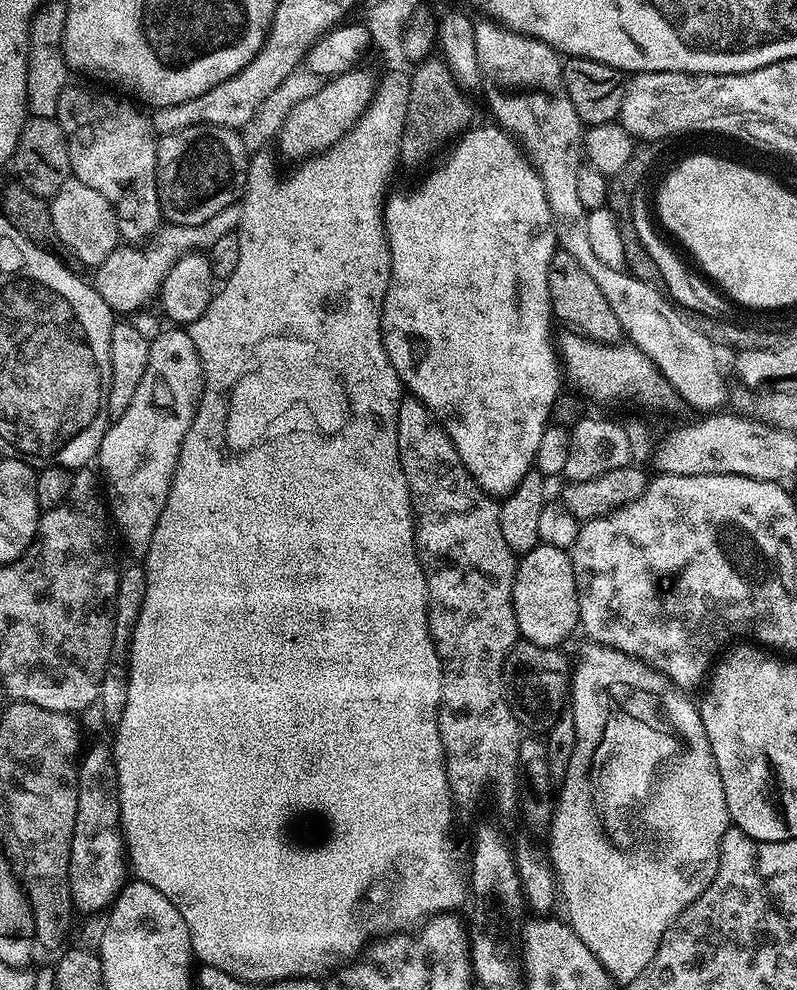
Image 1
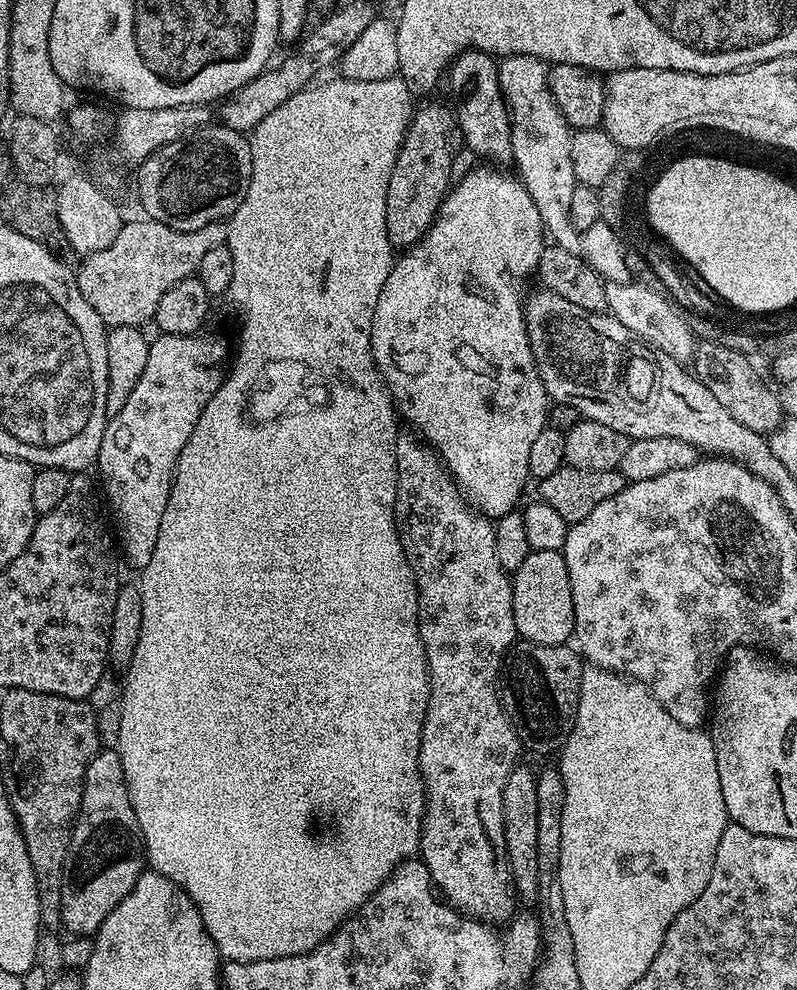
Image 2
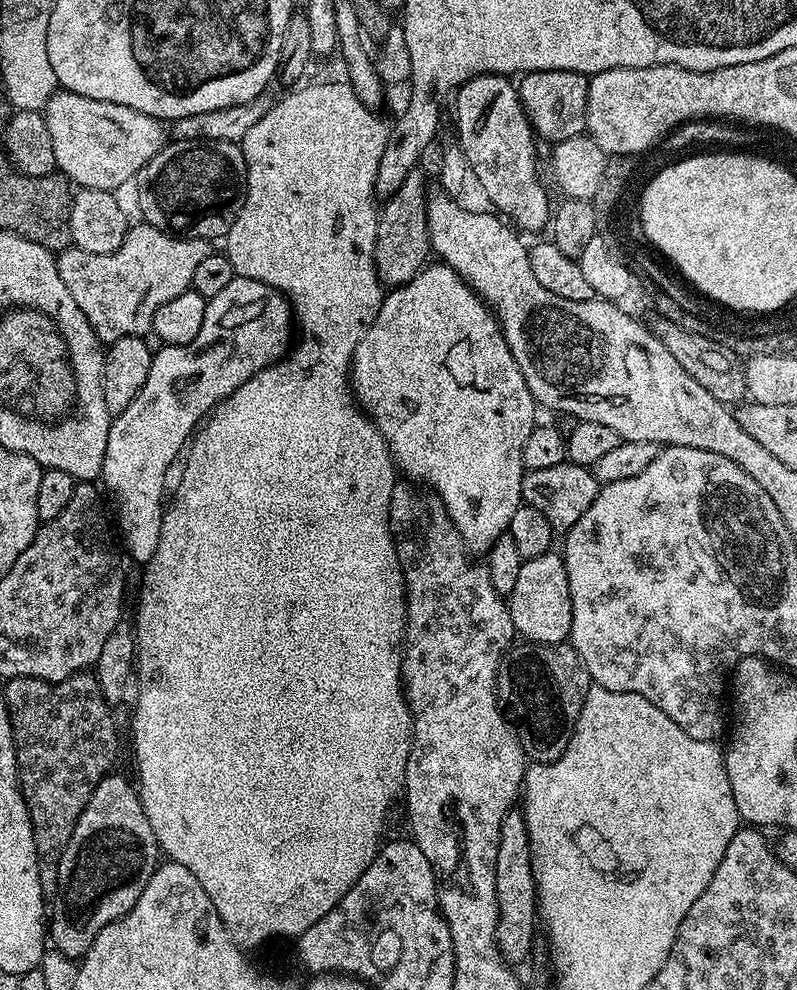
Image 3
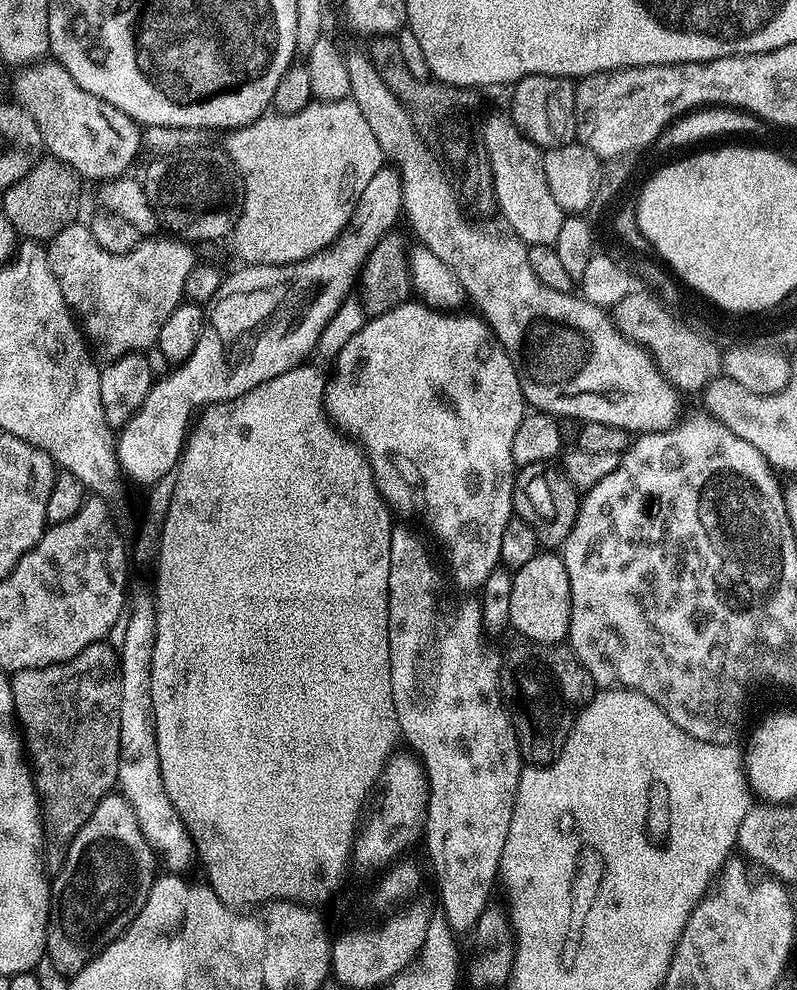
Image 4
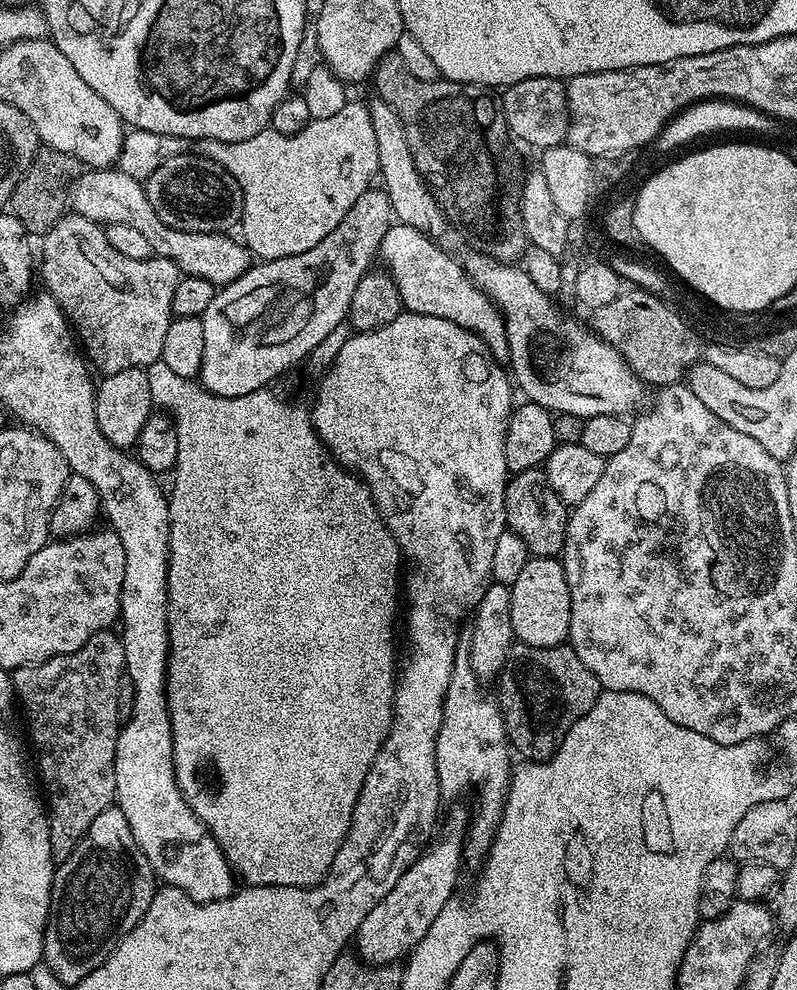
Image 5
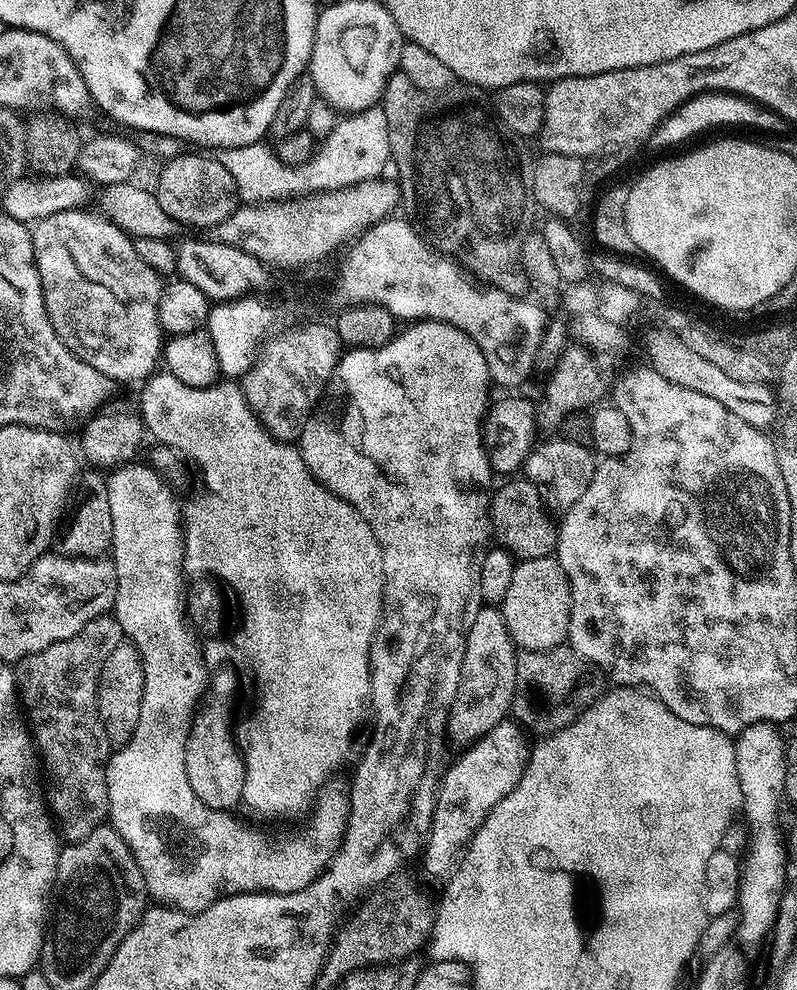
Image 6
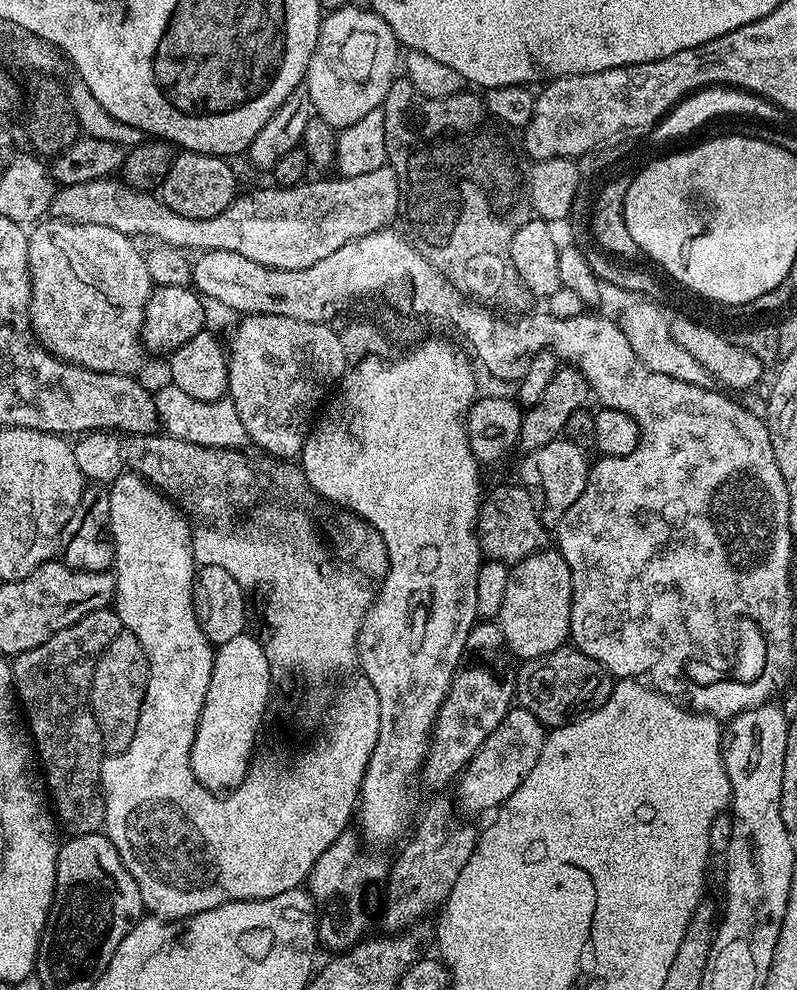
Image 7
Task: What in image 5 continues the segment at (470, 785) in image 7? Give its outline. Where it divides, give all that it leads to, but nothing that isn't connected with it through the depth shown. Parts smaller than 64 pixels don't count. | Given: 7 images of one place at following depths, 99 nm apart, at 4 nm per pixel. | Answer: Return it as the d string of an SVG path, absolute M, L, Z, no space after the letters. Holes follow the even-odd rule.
M454 809L445 822L443 819L438 835L429 843L424 855L411 864L402 878L398 878L398 886L394 886L394 890L379 900L366 918L362 918L362 926L358 926L354 937L354 948L356 944L355 951L363 963L379 966L403 961L422 938L426 938L426 930L430 930L434 918L442 914L442 906L453 899L455 892L452 891L456 888L456 878L464 860L464 841L469 823L469 809Z

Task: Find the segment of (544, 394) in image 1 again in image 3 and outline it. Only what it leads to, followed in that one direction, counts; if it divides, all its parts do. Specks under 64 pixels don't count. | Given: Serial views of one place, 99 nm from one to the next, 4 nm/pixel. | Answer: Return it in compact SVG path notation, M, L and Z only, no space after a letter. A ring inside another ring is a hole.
M429 263L421 268L413 280L406 282L401 288L391 289L385 295L374 322L368 327L362 342L358 342L354 350L350 383L359 407L367 412L376 429L382 434L382 438L388 443L388 451L392 453L392 463L403 475L404 472L408 475L405 477L409 481L419 482L435 492L436 497L446 506L469 553L487 554L494 546L494 542L498 542L498 538L507 533L510 518L514 518L514 510L518 510L522 503L520 491L526 475L522 450L526 446L526 438L530 438L533 428L538 423L537 402L530 394L530 386L526 386L526 378L522 378L522 370L518 370L518 362L514 362L514 354L510 354L510 346L506 344L496 313L449 264Z

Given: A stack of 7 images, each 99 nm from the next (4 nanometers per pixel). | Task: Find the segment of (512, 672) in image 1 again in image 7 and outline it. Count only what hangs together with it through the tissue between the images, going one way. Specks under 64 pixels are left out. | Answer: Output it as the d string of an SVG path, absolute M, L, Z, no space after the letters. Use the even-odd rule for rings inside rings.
M565 646L533 660L525 660L514 672L514 700L543 724L545 729L561 728L585 712L601 708L612 693L613 677L594 658L575 646Z

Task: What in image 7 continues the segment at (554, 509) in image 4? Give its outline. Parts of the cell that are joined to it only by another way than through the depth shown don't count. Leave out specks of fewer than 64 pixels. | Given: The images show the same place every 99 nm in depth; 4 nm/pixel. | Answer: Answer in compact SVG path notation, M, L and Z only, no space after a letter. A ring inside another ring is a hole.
M519 482L500 484L492 493L483 497L480 516L476 519L481 553L489 560L506 565L519 564L530 554L541 551L550 540L549 529L540 521L538 505L528 489Z

